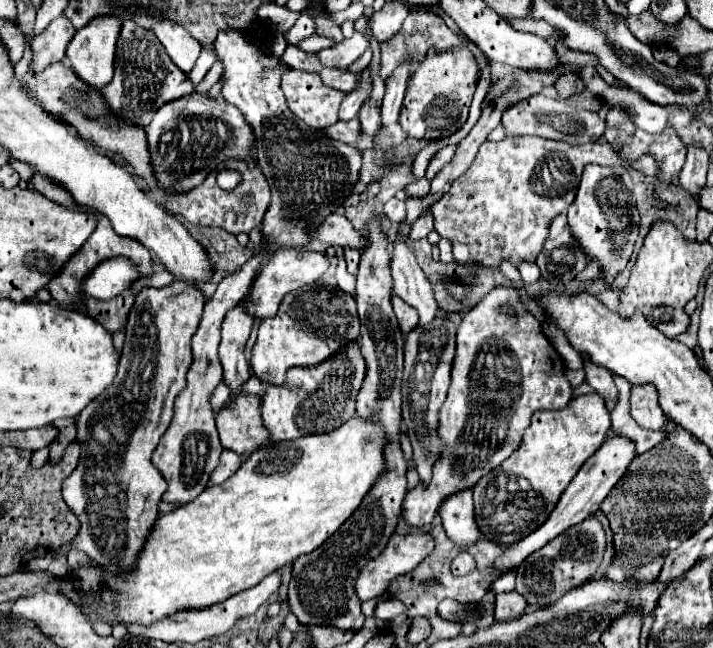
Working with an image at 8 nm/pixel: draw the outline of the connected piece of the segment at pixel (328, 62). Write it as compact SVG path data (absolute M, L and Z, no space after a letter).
M355 33L351 39L343 39L341 43L335 43L333 47L323 49L319 53L319 59L325 67L347 69L353 61L357 61L363 55L367 47L369 47L369 41L361 33Z

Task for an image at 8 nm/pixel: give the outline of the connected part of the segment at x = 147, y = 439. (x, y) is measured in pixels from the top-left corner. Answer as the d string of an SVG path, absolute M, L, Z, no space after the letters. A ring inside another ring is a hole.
M173 281L167 287L153 289L143 287L135 297L133 311L127 319L125 345L113 383L97 395L81 415L77 415L77 441L81 445L81 457L77 469L63 481L63 499L75 511L81 529L71 543L71 549L85 551L97 567L117 579L127 579L135 567L141 549L149 533L159 519L159 503L167 489L163 475L151 465L151 453L159 439L169 429L173 419L173 401L185 387L187 371L193 363L191 337L197 331L205 299L193 285Z

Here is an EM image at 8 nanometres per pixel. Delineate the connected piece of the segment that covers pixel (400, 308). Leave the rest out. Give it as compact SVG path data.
M393 295L391 303L393 303L393 311L395 311L395 315L397 315L399 329L401 329L401 333L403 333L403 335L405 335L405 333L409 333L413 327L417 327L417 323L419 323L417 309L409 307L409 305L407 305L401 297L397 297L397 295Z

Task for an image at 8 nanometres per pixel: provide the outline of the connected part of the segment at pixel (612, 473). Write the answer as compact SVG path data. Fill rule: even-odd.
M609 433L609 437L605 439L605 443L593 453L593 459L589 459L589 461L585 463L585 467L581 467L581 471L573 477L573 483L565 489L565 495L561 495L557 507L555 507L553 513L549 515L547 523L541 525L533 535L529 535L529 537L521 539L519 543L511 545L511 547L501 555L501 559L497 561L497 565L495 565L495 569L493 569L493 575L501 577L505 571L515 569L517 565L521 565L521 561L523 561L527 555L531 555L533 551L537 551L537 549L541 549L543 545L547 545L547 543L549 543L551 539L555 539L561 531L565 531L567 527L577 525L577 523L581 523L583 519L595 515L595 511L601 507L603 499L611 493L611 489L613 489L613 487L619 483L619 479L627 473L627 469L629 469L631 461L635 459L635 455L637 455L637 451L635 451L635 443L633 443L631 439L621 437L621 435L615 435L615 433Z

